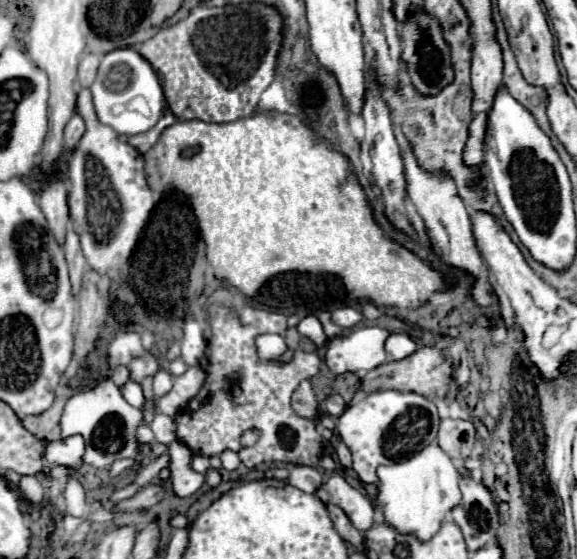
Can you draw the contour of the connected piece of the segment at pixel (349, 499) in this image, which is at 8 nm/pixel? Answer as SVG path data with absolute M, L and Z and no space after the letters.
M333 473L323 487L331 495L331 503L339 505L357 529L365 531L373 525L373 503L367 497L363 497L357 489L353 489L339 473Z

